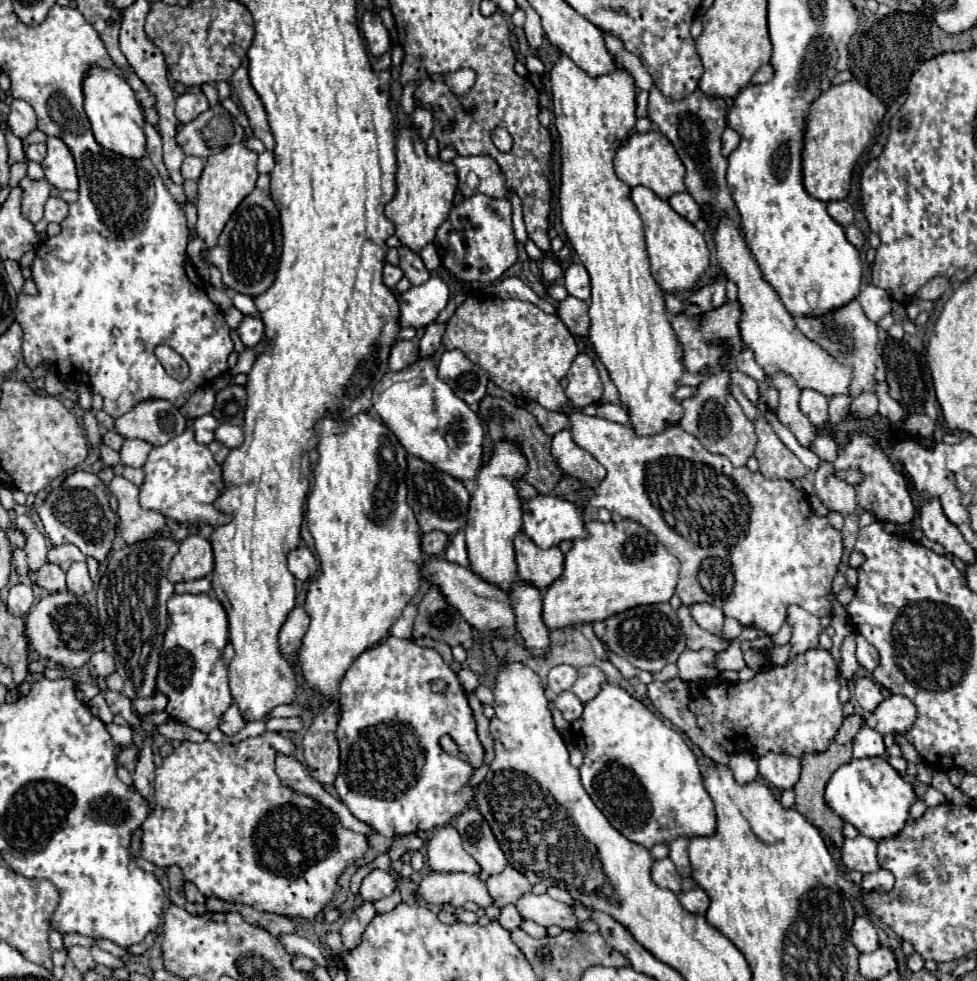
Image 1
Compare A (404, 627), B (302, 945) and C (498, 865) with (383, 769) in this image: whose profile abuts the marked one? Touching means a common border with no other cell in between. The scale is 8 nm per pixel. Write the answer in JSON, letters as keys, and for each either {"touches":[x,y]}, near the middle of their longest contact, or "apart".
{"A":{"touches":[401,638]},"B":"apart","C":{"touches":[460,812]}}

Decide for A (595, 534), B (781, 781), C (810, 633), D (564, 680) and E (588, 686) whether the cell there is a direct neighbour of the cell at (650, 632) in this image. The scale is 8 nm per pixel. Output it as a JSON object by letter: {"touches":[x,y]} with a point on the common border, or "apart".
{"A":{"touches":[630,608]},"B":"apart","C":"apart","D":"apart","E":"apart"}

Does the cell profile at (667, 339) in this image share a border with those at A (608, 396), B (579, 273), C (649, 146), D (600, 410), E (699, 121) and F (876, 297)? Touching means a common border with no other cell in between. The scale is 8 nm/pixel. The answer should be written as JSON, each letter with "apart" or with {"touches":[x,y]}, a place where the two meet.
{"A":{"touches":[613,383]},"B":{"touches":[588,275]},"C":{"touches":[614,157]},"D":{"touches":[627,416]},"E":{"touches":[623,67]},"F":"apart"}

